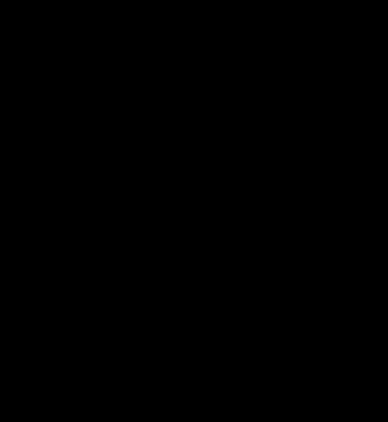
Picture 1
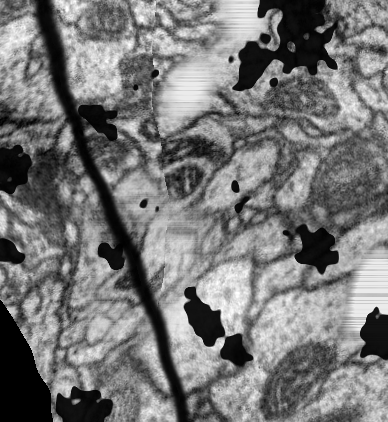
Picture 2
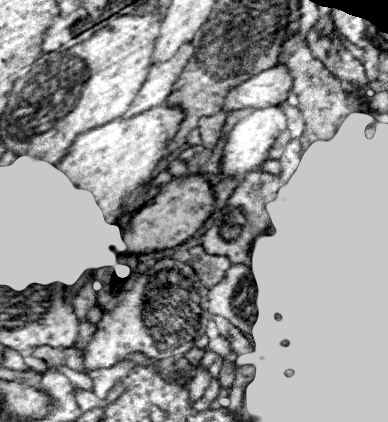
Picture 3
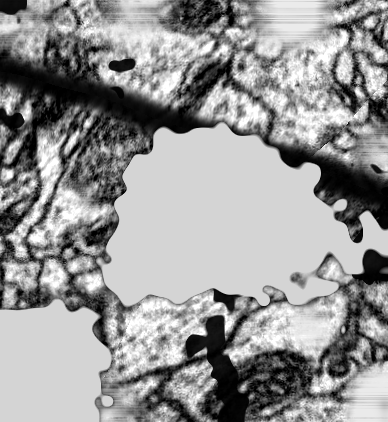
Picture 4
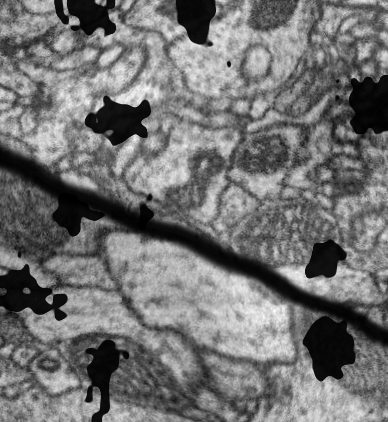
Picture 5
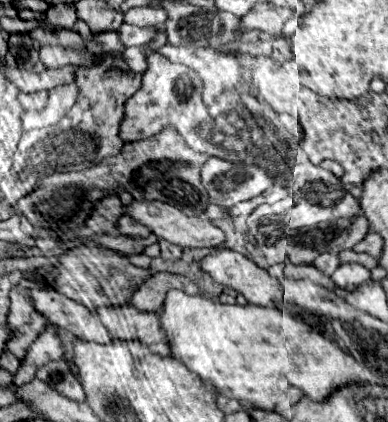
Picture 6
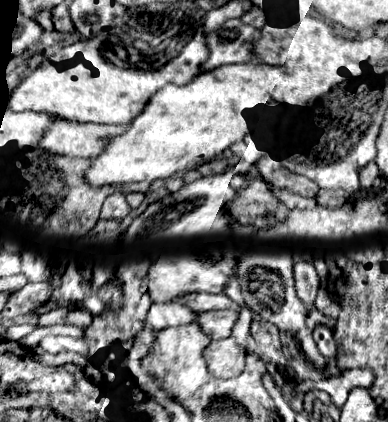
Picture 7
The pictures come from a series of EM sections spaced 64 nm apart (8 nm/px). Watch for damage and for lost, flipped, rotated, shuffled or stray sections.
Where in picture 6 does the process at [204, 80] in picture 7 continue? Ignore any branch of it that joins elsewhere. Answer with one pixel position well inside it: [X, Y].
[310, 338]

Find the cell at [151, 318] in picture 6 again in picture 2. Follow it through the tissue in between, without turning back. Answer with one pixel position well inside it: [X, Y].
[287, 272]

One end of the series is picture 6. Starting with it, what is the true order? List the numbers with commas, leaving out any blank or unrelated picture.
6, 2, 4, 3, 5, 7

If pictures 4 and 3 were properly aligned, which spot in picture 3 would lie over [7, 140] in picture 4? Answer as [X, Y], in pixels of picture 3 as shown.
[177, 421]

